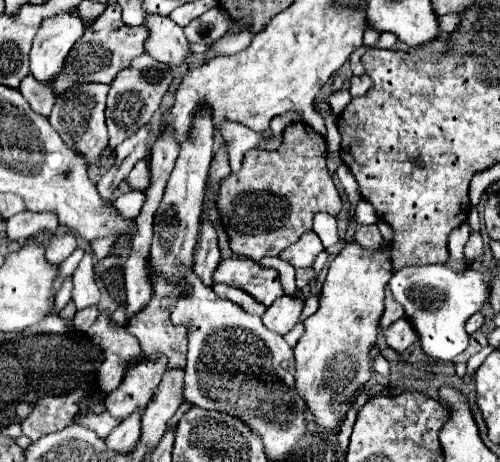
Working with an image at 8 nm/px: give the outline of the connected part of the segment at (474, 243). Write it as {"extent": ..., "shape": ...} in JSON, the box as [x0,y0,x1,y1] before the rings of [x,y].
{"extent":[464,232,482,266],"shape":[[[474,232],[470,234],[464,254],[466,254],[466,260],[470,260],[474,266],[482,266],[482,238],[480,238],[480,234],[474,234]]]}

